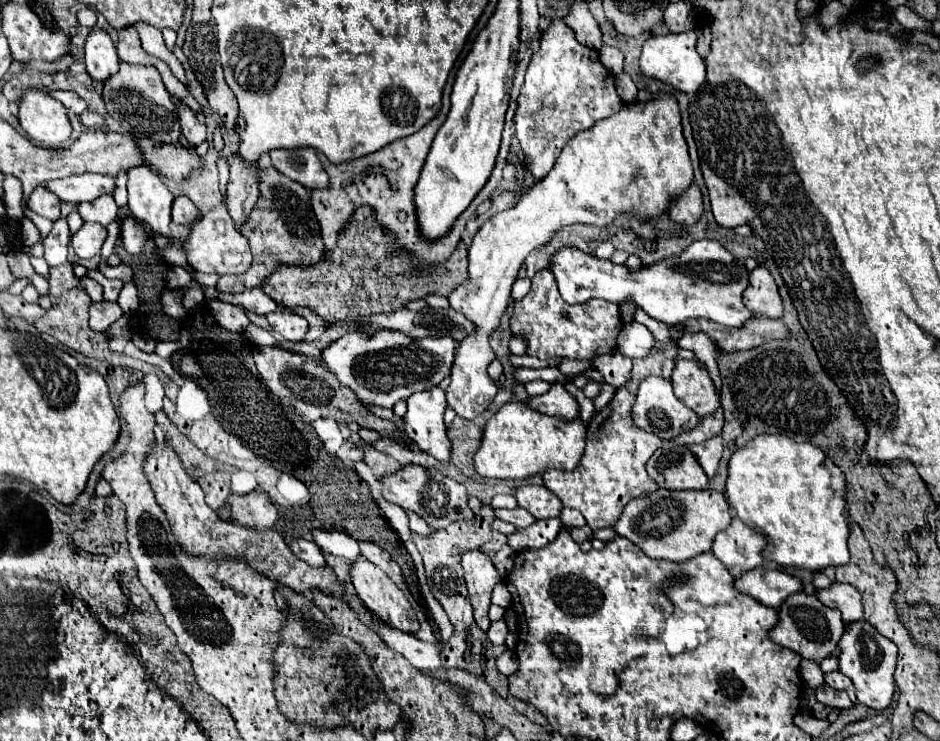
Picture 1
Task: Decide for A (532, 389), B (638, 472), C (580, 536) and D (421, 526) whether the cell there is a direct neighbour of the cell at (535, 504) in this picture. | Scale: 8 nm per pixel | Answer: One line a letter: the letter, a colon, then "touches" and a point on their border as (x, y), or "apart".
A: apart
B: touches (554, 494)
C: apart
D: apart

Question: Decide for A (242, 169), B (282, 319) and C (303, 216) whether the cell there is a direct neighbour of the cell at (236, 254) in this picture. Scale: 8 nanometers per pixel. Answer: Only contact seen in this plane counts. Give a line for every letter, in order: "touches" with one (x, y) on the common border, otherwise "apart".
A: touches (225, 198)
B: apart
C: touches (251, 256)

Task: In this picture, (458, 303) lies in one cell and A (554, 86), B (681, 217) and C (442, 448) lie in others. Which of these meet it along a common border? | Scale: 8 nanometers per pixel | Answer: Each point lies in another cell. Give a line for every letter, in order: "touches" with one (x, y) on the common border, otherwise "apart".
A: touches (574, 135)
B: touches (679, 198)
C: touches (445, 399)

